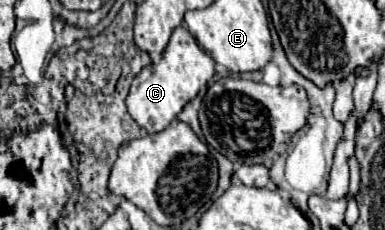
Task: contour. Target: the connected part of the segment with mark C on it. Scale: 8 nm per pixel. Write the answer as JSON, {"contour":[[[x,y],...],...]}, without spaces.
{"contour":[[[177,27],[171,35],[171,41],[163,57],[151,67],[143,69],[133,79],[133,85],[127,97],[127,111],[135,119],[135,123],[141,129],[145,129],[149,135],[159,133],[177,119],[181,109],[191,99],[197,97],[201,87],[211,83],[213,75],[215,75],[215,61],[211,59],[211,55],[197,45],[197,41],[191,37],[191,33],[185,27]]]}

